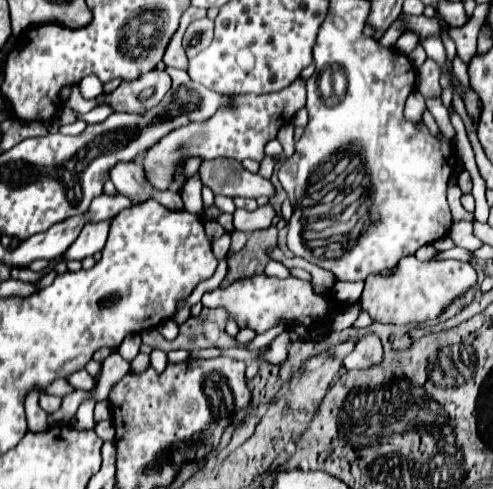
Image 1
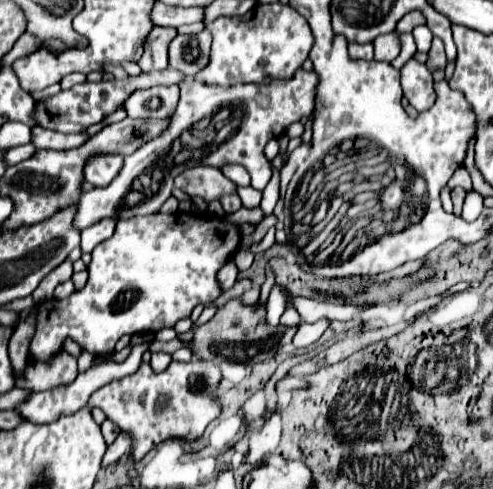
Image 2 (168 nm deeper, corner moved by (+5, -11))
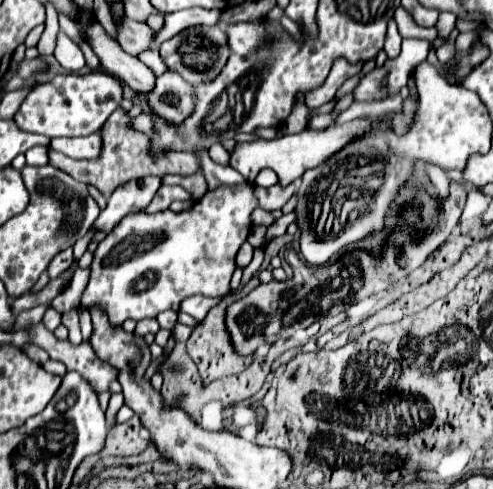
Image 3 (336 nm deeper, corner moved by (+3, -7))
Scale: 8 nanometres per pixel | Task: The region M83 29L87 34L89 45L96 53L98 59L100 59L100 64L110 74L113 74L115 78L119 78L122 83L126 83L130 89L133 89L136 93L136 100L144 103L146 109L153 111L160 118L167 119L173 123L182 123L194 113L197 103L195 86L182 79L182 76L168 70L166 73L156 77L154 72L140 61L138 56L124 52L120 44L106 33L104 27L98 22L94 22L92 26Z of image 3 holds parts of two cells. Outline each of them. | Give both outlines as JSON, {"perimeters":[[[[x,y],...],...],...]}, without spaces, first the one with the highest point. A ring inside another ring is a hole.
{"perimeters":[[[[94,22],[92,26],[83,29],[89,45],[100,59],[100,64],[110,74],[126,83],[135,93],[151,94],[155,90],[157,77],[154,72],[138,56],[124,52],[100,23]]],[[[170,70],[157,77],[151,94],[136,93],[136,100],[144,103],[144,107],[155,115],[173,123],[188,119],[197,103],[195,86]]]]}

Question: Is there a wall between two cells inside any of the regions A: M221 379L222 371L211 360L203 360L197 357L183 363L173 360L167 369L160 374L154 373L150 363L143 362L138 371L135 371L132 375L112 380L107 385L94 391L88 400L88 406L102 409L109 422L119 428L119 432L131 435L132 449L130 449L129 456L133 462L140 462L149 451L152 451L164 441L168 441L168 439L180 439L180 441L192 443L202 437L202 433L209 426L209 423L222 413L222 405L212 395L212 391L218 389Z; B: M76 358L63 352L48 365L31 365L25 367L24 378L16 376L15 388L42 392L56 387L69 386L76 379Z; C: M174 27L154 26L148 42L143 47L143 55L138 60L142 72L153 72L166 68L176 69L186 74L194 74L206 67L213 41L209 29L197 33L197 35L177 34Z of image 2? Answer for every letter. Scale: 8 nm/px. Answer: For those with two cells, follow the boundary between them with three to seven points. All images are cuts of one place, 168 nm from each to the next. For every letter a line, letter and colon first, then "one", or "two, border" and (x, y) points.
A: one
B: one
C: two, border (177, 34), (168, 46), (169, 67)

